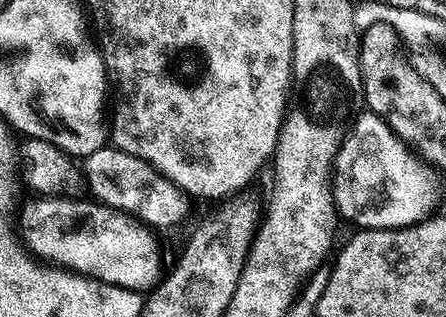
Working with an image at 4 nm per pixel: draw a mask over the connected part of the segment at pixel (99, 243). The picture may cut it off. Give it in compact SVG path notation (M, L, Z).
M45 196L36 200L29 206L22 226L28 236L27 245L41 259L127 290L151 292L160 285L160 242L155 229L134 215L97 200Z

